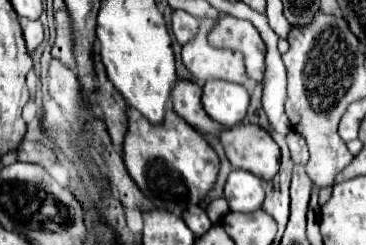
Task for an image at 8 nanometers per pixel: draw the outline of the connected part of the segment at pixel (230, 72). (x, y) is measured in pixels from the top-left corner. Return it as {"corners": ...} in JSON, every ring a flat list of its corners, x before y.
{"corners":[[209,18,199,20,199,30,195,38,183,46,183,52,181,52,183,64,197,80,205,80,205,82,227,80,227,82,245,84,247,74,245,74,243,56,239,52,221,50,209,44,207,36,213,26,215,26,215,20,209,20]]}

